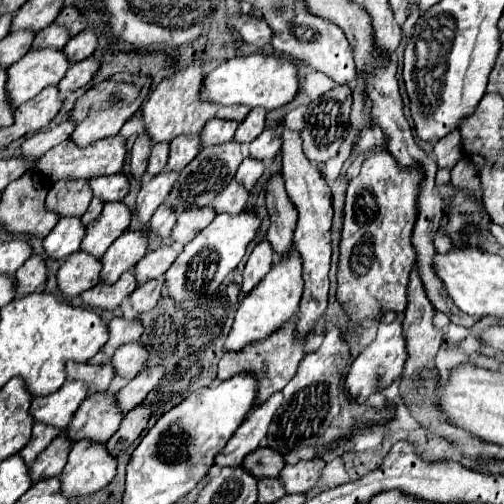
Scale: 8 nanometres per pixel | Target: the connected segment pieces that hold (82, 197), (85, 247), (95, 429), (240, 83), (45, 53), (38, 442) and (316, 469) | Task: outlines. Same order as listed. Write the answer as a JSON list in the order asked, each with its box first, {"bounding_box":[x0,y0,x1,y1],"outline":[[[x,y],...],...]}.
[{"bounding_box":[46,179,92,217],"outline":[[[60,179],[46,197],[46,207],[60,217],[82,217],[90,205],[92,189],[86,179]]]},{"bounding_box":[80,201,132,257],"outline":[[[122,201],[104,203],[102,215],[86,227],[86,237],[80,249],[94,257],[102,257],[106,249],[128,229],[130,219],[132,213]]]},{"bounding_box":[68,389,124,443],"outline":[[[106,389],[92,393],[76,411],[72,423],[68,425],[68,435],[72,441],[92,439],[94,443],[106,443],[106,439],[110,439],[120,427],[122,417],[124,411],[118,407],[116,391]]]},{"bounding_box":[202,53,298,111],"outline":[[[254,53],[248,57],[234,57],[228,63],[206,73],[202,85],[202,99],[220,103],[220,105],[248,105],[248,107],[266,107],[268,111],[278,109],[290,103],[298,93],[298,67],[286,57]]]},{"bounding_box":[8,49,72,107],"outline":[[[30,49],[20,61],[8,67],[8,95],[12,107],[36,97],[44,87],[58,85],[72,61],[62,49]]]},{"bounding_box":[20,423,60,465],"outline":[[[34,423],[34,429],[32,429],[32,439],[30,443],[20,451],[22,459],[26,461],[26,465],[32,465],[32,461],[36,459],[36,455],[40,455],[54,437],[60,435],[60,429],[58,427],[52,427],[52,425],[46,425],[46,423]]]},{"bounding_box":[280,459,324,493],"outline":[[[324,459],[298,461],[296,465],[286,465],[282,469],[280,481],[286,493],[308,493],[316,485],[322,469],[324,469]]]}]

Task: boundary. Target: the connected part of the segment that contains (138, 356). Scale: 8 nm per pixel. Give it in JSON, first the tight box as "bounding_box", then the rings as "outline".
{"bounding_box":[112,341,148,381],"outline":[[[140,341],[126,343],[112,357],[112,365],[116,369],[116,375],[124,381],[134,379],[144,369],[146,361],[148,361],[148,349]]]}

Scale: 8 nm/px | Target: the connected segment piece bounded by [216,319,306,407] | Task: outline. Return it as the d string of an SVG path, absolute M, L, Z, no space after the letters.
M292 319L282 331L278 331L278 335L272 335L270 339L262 339L262 343L252 343L250 347L246 347L246 351L224 353L224 357L218 363L216 379L226 381L226 379L230 379L230 377L234 377L238 373L252 373L252 377L256 377L256 381L258 381L254 407L260 407L276 391L282 391L282 387L290 381L290 375L294 375L300 359L306 355L304 345L306 345L306 341L298 341L294 337L294 319Z

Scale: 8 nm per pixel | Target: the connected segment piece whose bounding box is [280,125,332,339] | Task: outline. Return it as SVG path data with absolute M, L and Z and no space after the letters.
M282 129L282 177L284 177L284 187L298 211L298 227L294 233L294 249L300 253L302 259L302 279L304 279L304 293L300 301L300 311L296 319L296 337L304 339L318 323L318 319L326 311L328 303L328 269L330 269L330 225L332 225L332 193L330 187L326 185L324 177L316 169L314 163L306 159L302 153L302 139L300 133L294 133Z

